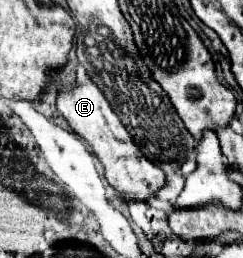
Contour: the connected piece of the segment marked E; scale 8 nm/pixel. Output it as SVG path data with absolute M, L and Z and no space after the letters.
M74 83L74 85L62 85L58 89L56 107L60 115L70 123L72 131L76 131L98 155L106 169L108 183L126 199L142 199L148 201L154 197L154 193L164 185L164 171L156 167L152 161L148 161L140 149L134 145L132 137L128 135L122 121L118 121L118 115L112 111L110 103L106 101L104 93L94 83Z

